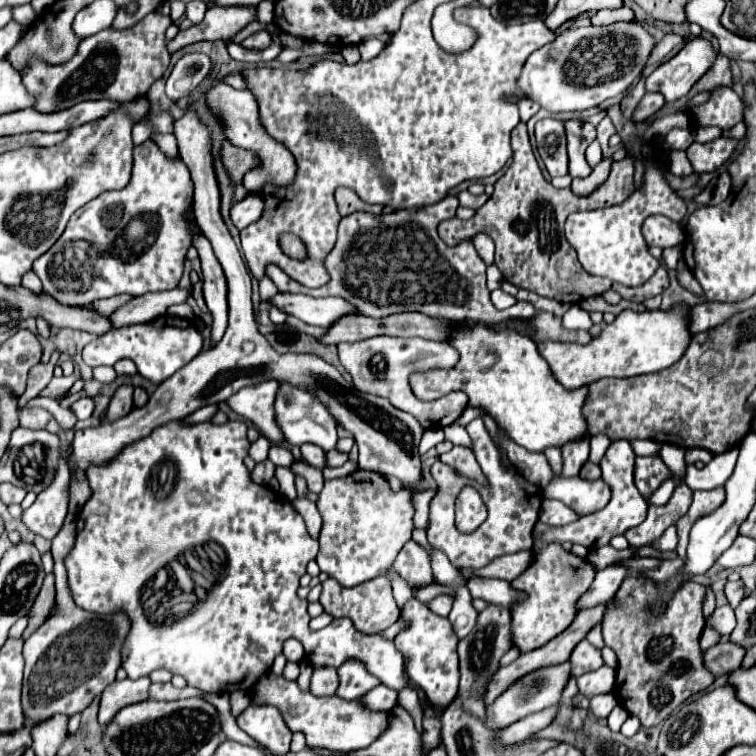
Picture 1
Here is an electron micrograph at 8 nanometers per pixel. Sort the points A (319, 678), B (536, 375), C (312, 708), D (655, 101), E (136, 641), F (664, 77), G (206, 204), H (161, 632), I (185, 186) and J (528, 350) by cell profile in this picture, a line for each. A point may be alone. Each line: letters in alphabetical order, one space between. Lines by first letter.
A
B J
C
D
E H
F
G
I

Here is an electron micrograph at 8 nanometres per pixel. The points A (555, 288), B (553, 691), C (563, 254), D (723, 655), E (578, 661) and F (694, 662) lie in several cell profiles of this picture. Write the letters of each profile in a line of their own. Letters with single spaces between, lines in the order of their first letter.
A C
B
D
E
F

